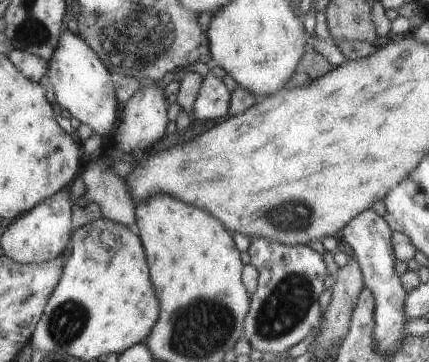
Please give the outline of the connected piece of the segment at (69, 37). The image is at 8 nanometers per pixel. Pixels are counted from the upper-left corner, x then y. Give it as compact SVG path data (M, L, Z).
M65 28L61 31L57 49L53 51L53 57L49 59L48 76L50 83L53 85L57 105L69 111L80 123L85 123L87 127L90 127L93 134L100 135L103 138L115 133L117 119L119 119L119 101L117 101L117 95L115 95L115 77L99 59L95 50L80 35Z

